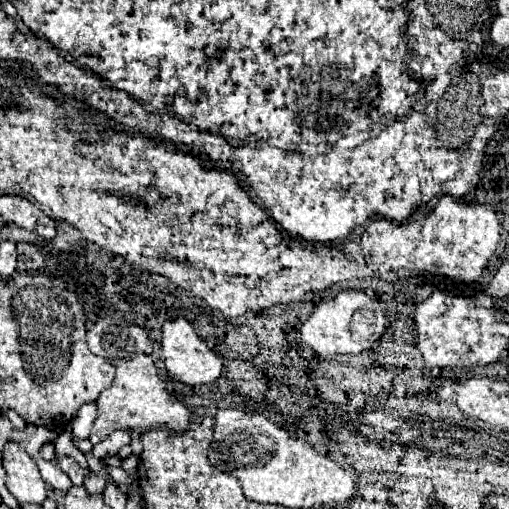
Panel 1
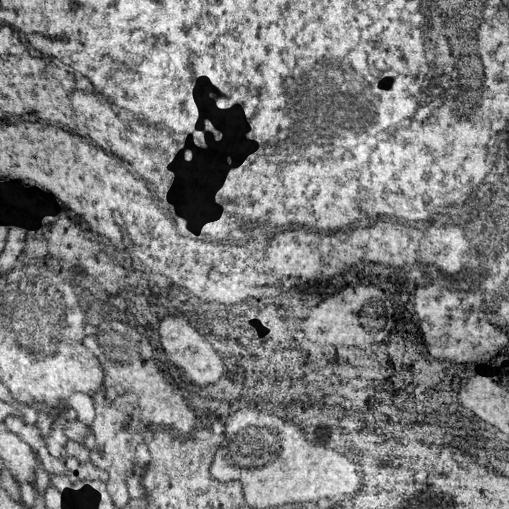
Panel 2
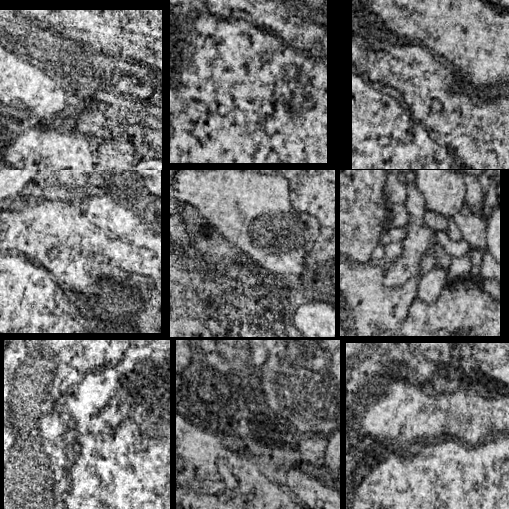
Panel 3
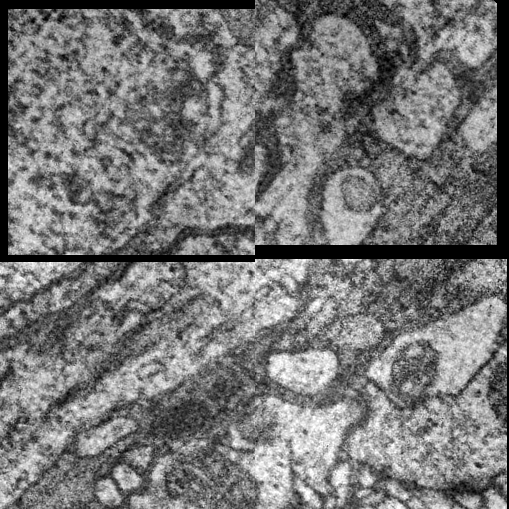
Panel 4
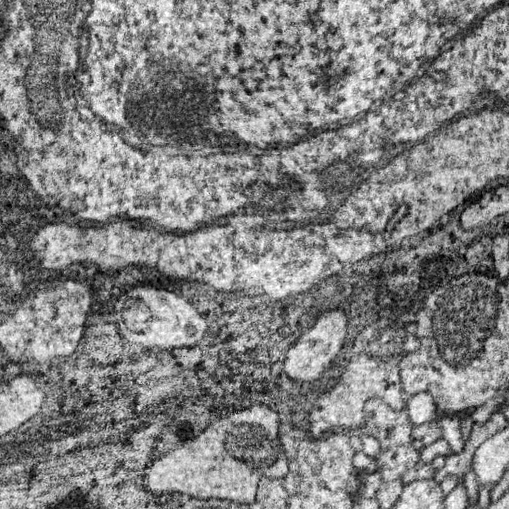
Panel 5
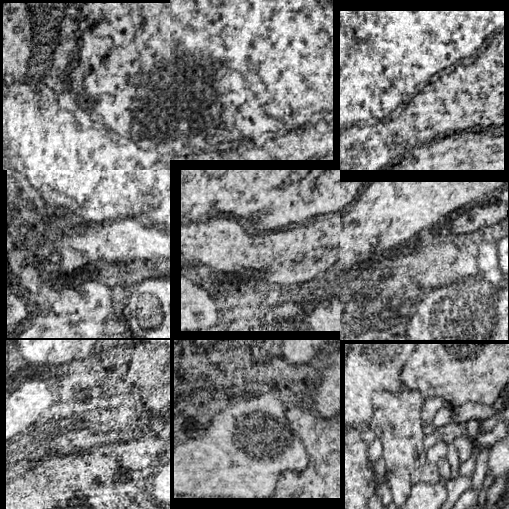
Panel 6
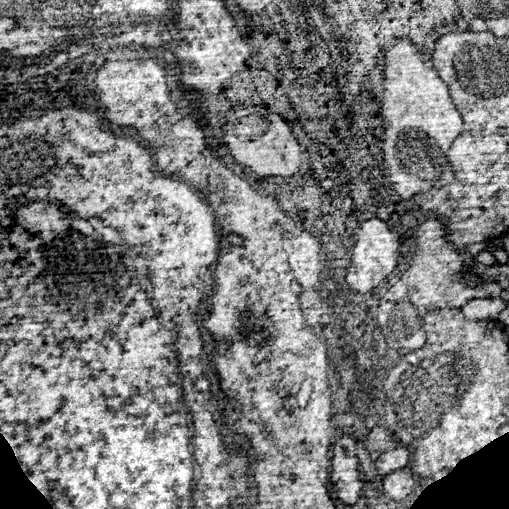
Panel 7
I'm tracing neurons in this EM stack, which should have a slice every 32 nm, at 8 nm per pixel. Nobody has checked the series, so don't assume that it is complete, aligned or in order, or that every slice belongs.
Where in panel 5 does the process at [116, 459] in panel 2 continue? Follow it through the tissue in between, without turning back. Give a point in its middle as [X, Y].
[394, 458]

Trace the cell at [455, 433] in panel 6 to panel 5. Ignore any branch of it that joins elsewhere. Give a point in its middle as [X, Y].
[428, 434]

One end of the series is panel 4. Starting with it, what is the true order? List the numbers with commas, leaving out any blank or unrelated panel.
4, 1, 7, 3, 5, 2, 6

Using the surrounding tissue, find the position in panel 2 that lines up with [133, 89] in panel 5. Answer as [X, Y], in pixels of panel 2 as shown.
[369, 89]

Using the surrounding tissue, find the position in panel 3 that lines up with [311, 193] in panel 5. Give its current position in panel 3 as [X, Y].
[126, 317]

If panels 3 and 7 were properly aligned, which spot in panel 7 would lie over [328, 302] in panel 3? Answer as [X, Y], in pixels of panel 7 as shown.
[396, 237]

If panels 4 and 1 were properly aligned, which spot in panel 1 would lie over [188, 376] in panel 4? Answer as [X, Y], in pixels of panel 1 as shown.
[122, 258]

